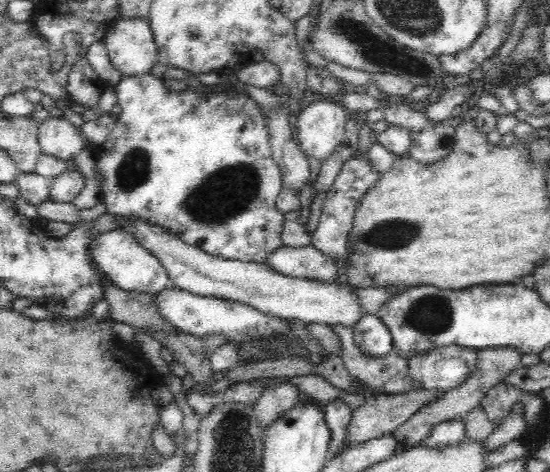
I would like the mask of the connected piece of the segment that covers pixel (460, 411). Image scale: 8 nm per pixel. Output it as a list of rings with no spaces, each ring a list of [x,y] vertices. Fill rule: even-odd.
[[[483,348],[477,350],[477,365],[473,369],[469,379],[466,379],[459,387],[446,391],[439,399],[428,403],[423,409],[414,413],[403,425],[400,425],[392,434],[402,449],[414,448],[421,439],[429,437],[431,430],[440,423],[453,420],[462,420],[466,415],[478,406],[479,401],[485,397],[493,386],[501,383],[511,371],[520,366],[522,354],[515,348]]]

